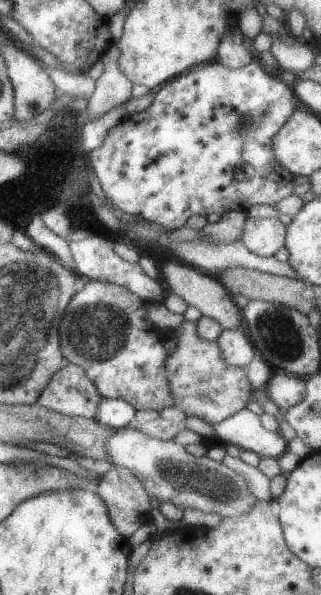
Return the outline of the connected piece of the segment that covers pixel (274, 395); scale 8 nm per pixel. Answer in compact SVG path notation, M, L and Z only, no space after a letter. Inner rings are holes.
M274 370L263 392L279 409L288 409L304 399L305 380L282 370Z

